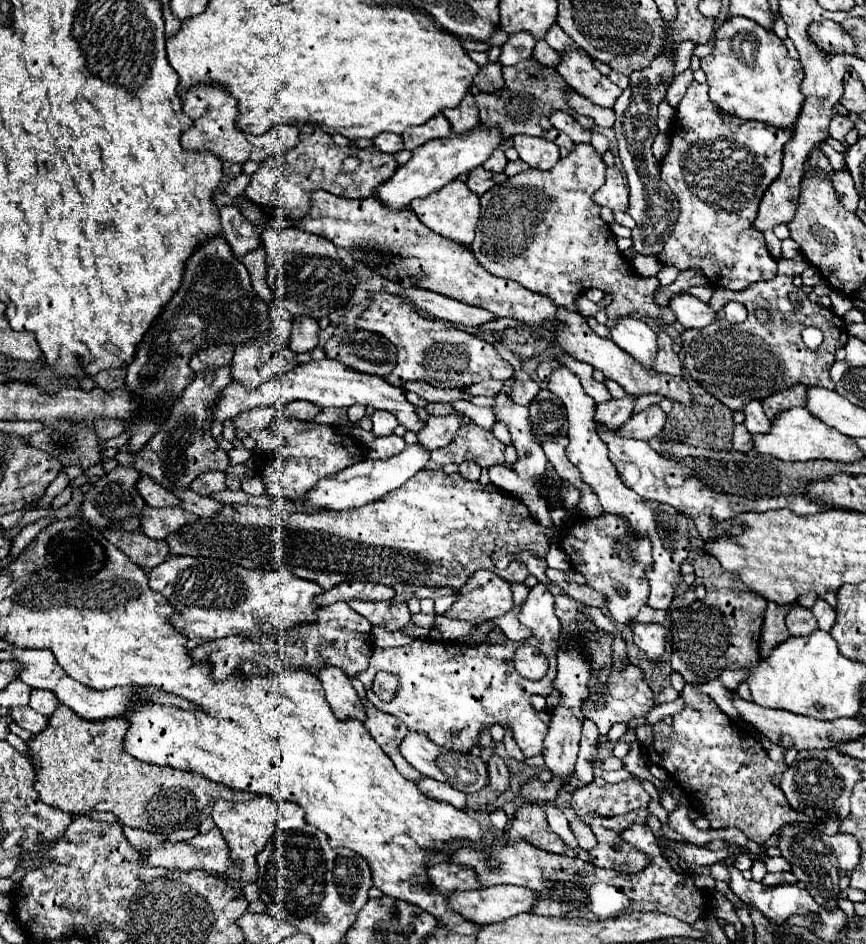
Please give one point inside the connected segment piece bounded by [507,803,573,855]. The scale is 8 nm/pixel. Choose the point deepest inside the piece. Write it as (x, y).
(529, 824)

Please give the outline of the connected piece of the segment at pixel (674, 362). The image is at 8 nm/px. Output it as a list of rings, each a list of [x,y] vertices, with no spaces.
[[[659,333],[659,351],[655,357],[655,371],[669,373],[669,375],[681,375],[681,361],[671,345],[673,341],[669,339],[669,335]]]

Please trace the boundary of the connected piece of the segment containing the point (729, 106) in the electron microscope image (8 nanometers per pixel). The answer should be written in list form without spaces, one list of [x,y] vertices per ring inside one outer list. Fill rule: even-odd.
[[[731,17],[715,31],[713,51],[701,59],[701,69],[707,75],[709,99],[719,109],[721,115],[733,115],[741,121],[763,121],[779,129],[791,129],[791,131],[795,129],[797,117],[805,101],[805,95],[799,89],[803,73],[801,65],[789,57],[783,41],[773,31],[761,27],[751,19]]]

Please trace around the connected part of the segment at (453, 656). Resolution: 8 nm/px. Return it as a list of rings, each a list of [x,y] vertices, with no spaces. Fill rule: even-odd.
[[[537,583],[521,611],[519,619],[525,627],[537,631],[533,639],[527,641],[503,641],[491,643],[481,641],[477,647],[469,647],[461,641],[433,641],[433,639],[415,639],[405,647],[379,649],[375,647],[369,659],[369,669],[359,675],[359,681],[367,689],[367,699],[389,715],[403,719],[409,731],[425,733],[433,743],[467,753],[473,745],[479,743],[479,733],[491,729],[493,725],[501,725],[513,733],[513,739],[525,753],[525,757],[535,757],[543,749],[543,739],[547,735],[547,727],[539,719],[537,711],[531,705],[531,695],[547,697],[553,689],[551,683],[555,679],[555,653],[559,647],[559,619],[555,615],[555,597],[547,591],[545,585]],[[521,645],[535,645],[549,659],[549,671],[539,681],[529,681],[521,677],[513,667],[513,653]],[[387,669],[399,675],[399,691],[393,701],[383,703],[373,691],[373,677],[377,671]],[[459,729],[459,737],[451,737],[451,731]]]

